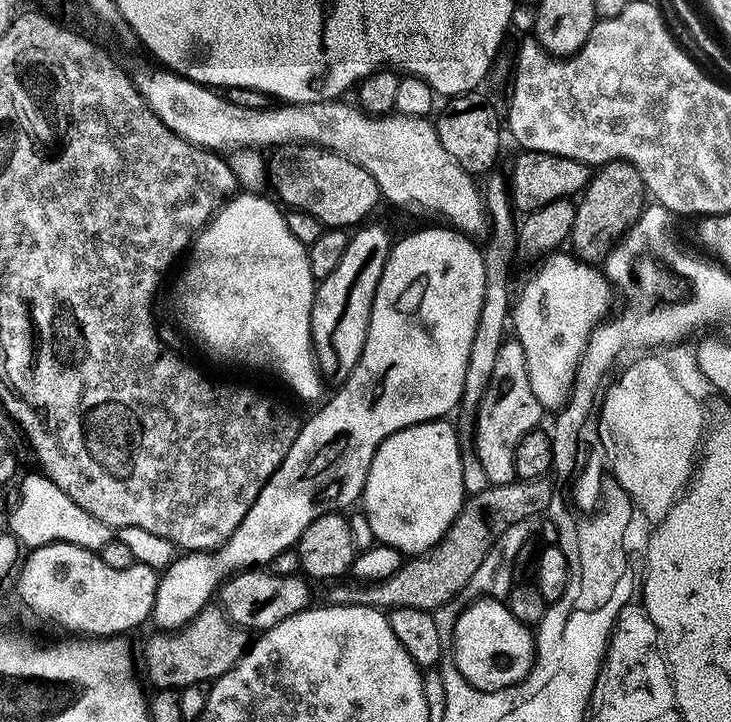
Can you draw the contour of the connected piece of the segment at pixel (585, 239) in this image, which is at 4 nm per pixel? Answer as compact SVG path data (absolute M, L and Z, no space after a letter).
M611 160L608 164L601 164L593 171L592 179L588 181L583 192L579 193L575 206L574 226L570 237L571 251L581 260L599 261L607 256L613 241L627 233L646 207L646 189L642 174L638 174L638 170L629 160Z

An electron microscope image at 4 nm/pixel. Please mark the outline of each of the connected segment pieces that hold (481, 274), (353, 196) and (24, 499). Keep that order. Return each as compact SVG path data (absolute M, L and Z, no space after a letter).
M451 226L443 227L420 228L393 243L374 294L370 326L358 366L354 366L343 384L335 389L336 393L332 397L329 395L319 405L321 408L301 423L300 432L294 438L286 458L278 470L274 470L266 486L262 486L254 506L246 510L246 518L242 518L232 537L215 550L177 555L172 564L163 570L150 617L157 629L184 627L200 611L209 607L211 600L208 599L211 596L213 599L220 585L237 570L268 565L276 554L282 554L300 541L302 530L306 530L314 518L327 512L351 509L351 504L363 497L370 462L386 437L403 428L425 424L427 420L438 420L447 417L447 412L457 411L463 398L467 359L470 358L470 348L482 311L486 266L483 251L479 247L476 249L472 241L475 239Z
M307 142L285 144L273 152L276 153L266 160L266 180L276 187L279 203L314 214L325 228L351 229L367 221L376 203L381 203L382 197L374 178L370 178L362 166L350 162L350 158Z
M41 473L26 475L18 492L21 497L13 508L8 524L9 533L26 548L63 543L82 546L98 552L113 538L113 529L108 524L84 510L52 479Z

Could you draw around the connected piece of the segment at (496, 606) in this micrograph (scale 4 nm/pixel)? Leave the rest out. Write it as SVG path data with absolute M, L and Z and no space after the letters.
M479 598L462 609L454 626L450 659L456 663L462 678L483 692L497 692L522 682L532 671L536 642L529 625L510 614L507 603L499 599Z

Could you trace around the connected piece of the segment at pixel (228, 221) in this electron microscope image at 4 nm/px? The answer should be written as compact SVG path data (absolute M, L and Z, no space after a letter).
M244 190L239 194L233 195L221 204L216 215L196 233L190 245L190 251L186 256L188 265L181 270L180 277L177 278L176 285L172 288L173 294L176 295L176 316L180 319L181 326L184 327L210 355L217 356L220 360L229 360L232 364L245 364L248 368L261 368L264 372L273 372L274 375L280 376L281 382L284 383L298 399L317 399L316 401L319 401L321 397L325 395L324 387L326 387L326 381L324 377L320 375L320 367L316 364L316 351L312 349L312 297L314 295L314 281L310 274L308 250L305 245L298 242L298 238L294 238L294 234L290 234L290 230L284 221L284 212L281 211L275 203L272 205L266 197L260 195L264 194L257 194L252 190Z

